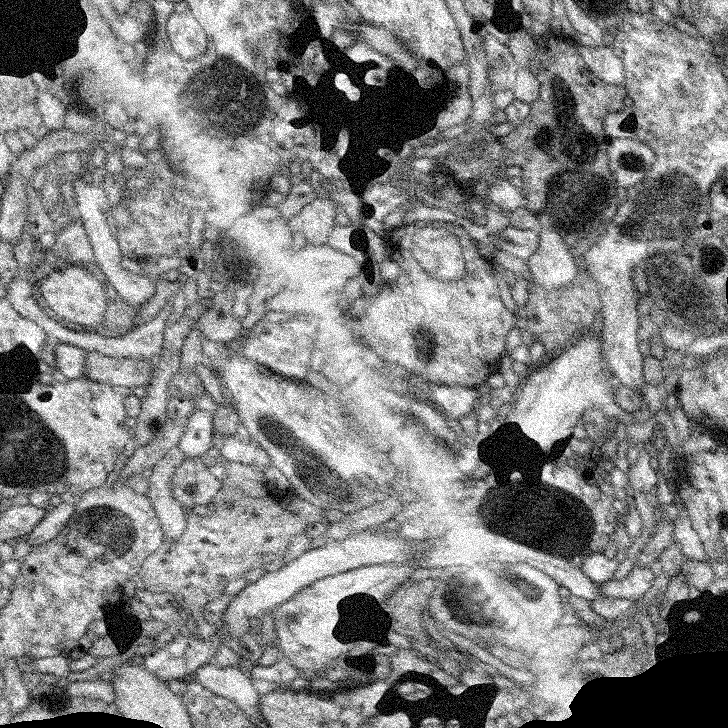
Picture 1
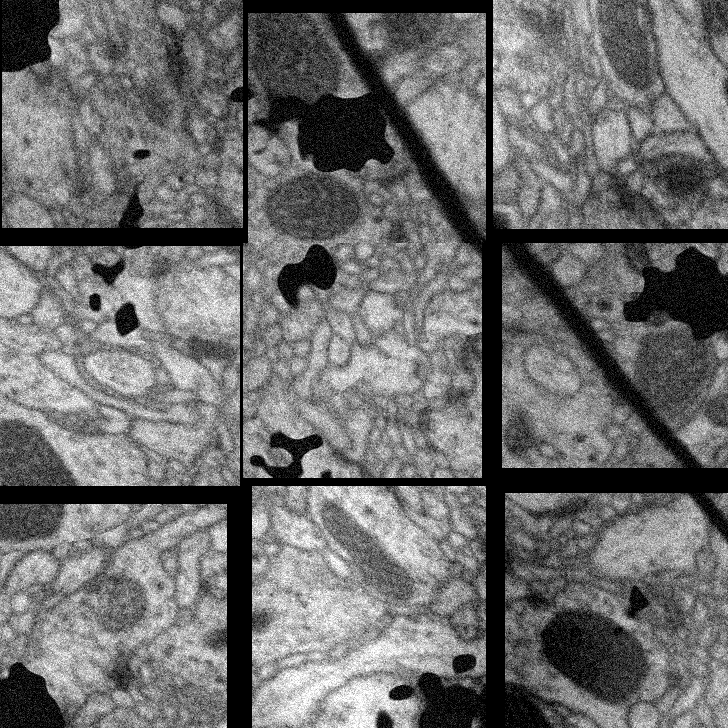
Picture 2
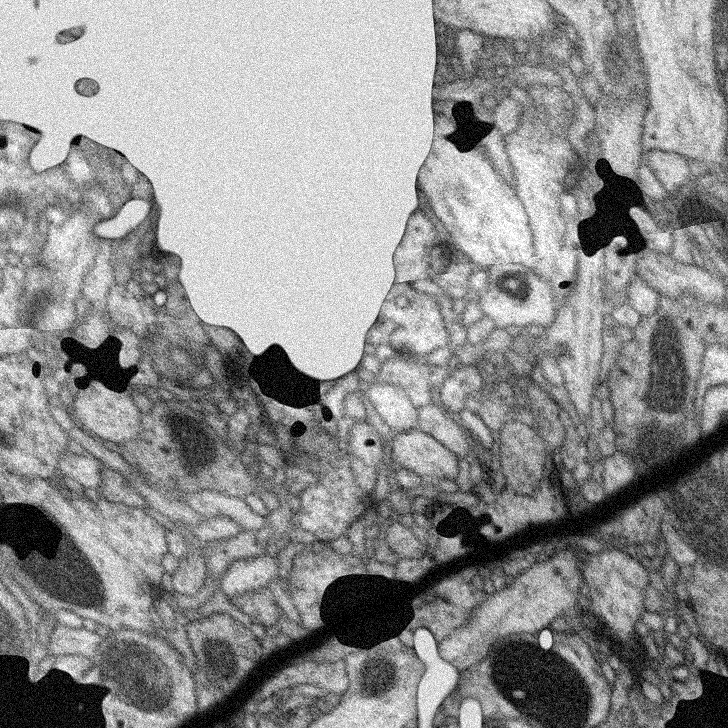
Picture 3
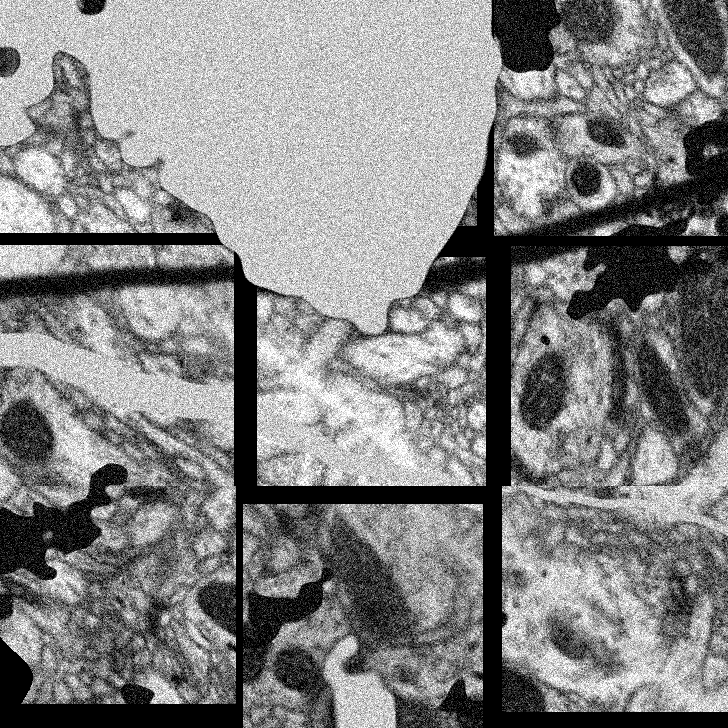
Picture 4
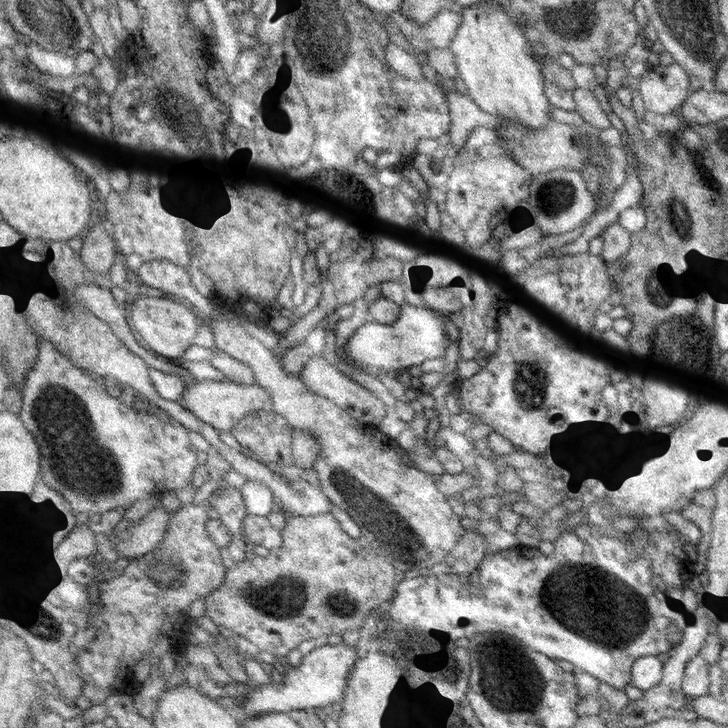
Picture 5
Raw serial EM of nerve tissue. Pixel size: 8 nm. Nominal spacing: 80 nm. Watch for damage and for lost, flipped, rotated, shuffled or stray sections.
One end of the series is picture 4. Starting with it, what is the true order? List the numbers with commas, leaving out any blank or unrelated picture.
4, 5, 2, 1, 3

